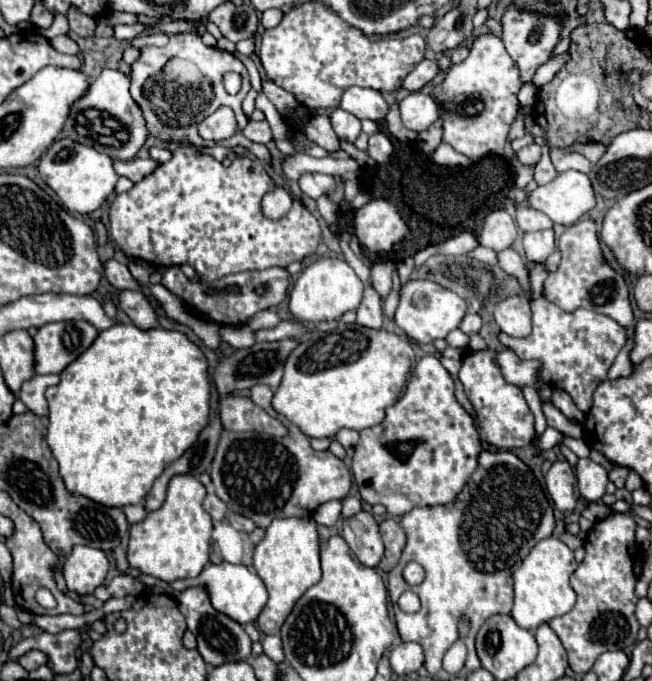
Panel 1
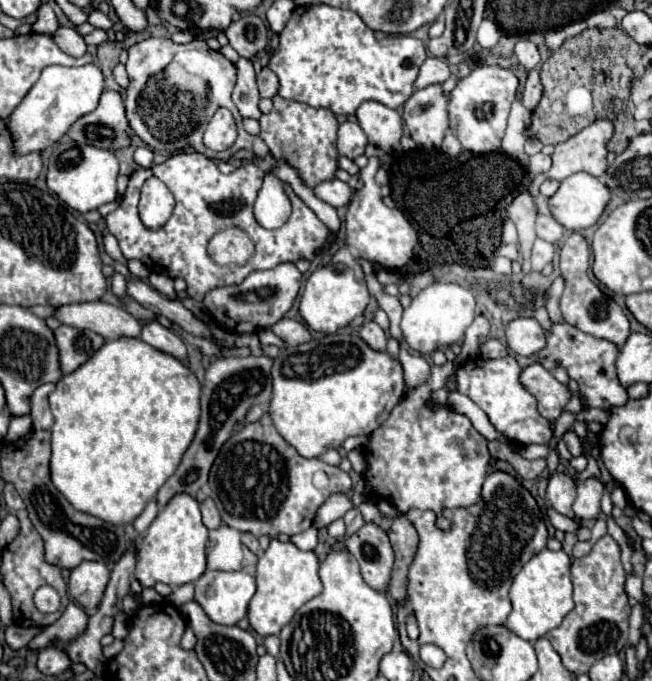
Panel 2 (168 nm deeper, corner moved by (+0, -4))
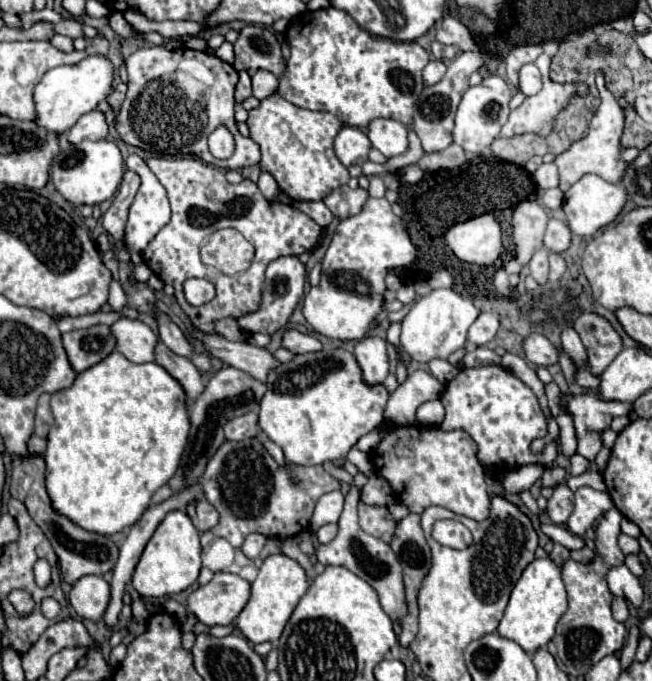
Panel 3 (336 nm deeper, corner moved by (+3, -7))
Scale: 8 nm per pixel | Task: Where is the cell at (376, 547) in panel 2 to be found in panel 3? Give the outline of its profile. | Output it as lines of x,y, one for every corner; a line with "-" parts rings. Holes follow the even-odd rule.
358,486
350,488
350,492
346,494
346,504
344,504
344,510
340,514
340,520
338,520
338,534
332,542
324,544
324,546
318,546
316,550
316,556
318,556
318,562
322,562
324,566
344,566
348,568
350,572
354,572
358,578
366,580
380,596
380,604
384,608
384,612
392,618
392,622
400,622
404,616
406,616
406,594
404,594
404,582
402,582
402,566
398,564
398,558
394,556
392,548
366,534
360,524
358,524
358,514
356,514
356,506
358,506

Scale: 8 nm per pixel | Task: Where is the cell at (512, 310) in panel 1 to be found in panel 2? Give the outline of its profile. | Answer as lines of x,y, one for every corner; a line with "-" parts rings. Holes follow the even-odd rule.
517,317
505,327
507,345
511,351
531,357
533,353
545,347
543,327
537,323
535,317

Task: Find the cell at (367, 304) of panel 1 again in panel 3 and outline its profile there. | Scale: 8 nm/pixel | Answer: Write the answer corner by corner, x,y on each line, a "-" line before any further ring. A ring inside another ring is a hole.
368,336
356,342
354,358
362,370
362,380
368,386
382,384
388,376
388,356
386,342
378,336

